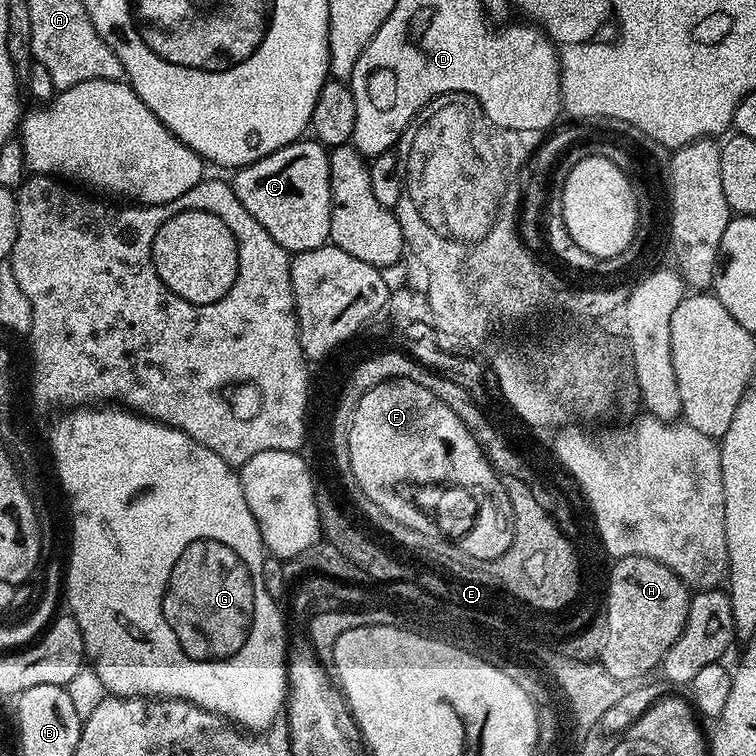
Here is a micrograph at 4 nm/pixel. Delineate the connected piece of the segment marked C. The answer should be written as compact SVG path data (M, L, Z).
M301 138L253 164L239 169L231 181L238 202L262 222L262 226L289 253L321 248L329 243L332 187L329 149L315 138Z

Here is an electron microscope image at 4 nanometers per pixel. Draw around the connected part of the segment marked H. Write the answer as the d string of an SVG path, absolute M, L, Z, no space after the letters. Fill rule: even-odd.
M626 560L616 568L612 576L611 616L609 616L609 640L604 652L605 664L615 673L618 681L636 682L647 677L652 667L663 661L666 650L674 646L674 642L682 634L684 623L688 617L688 601L690 589L660 560Z

